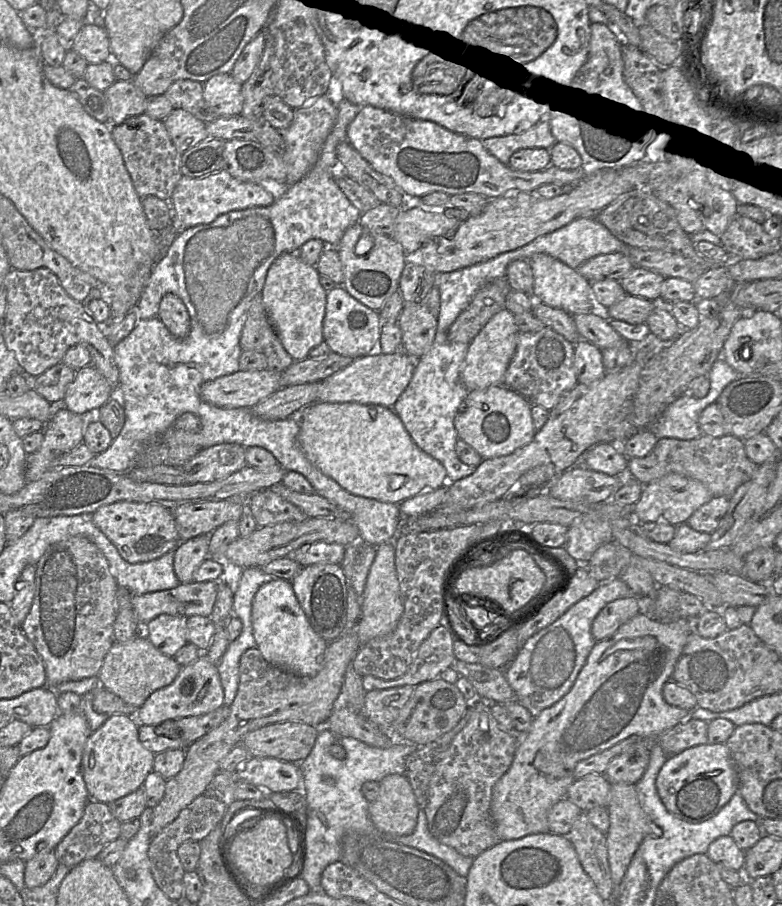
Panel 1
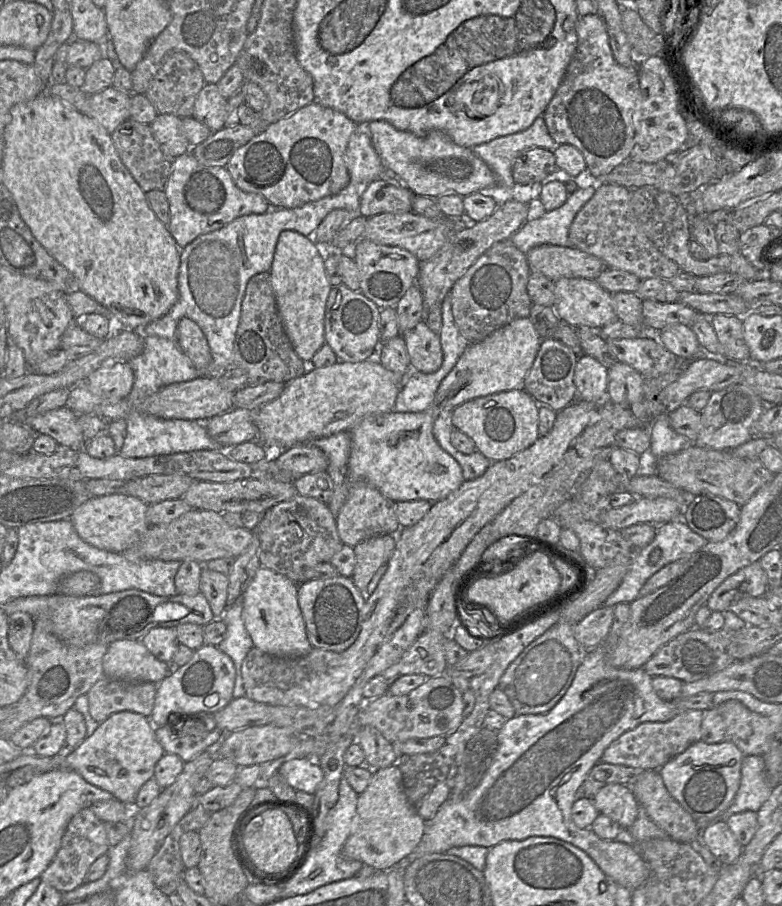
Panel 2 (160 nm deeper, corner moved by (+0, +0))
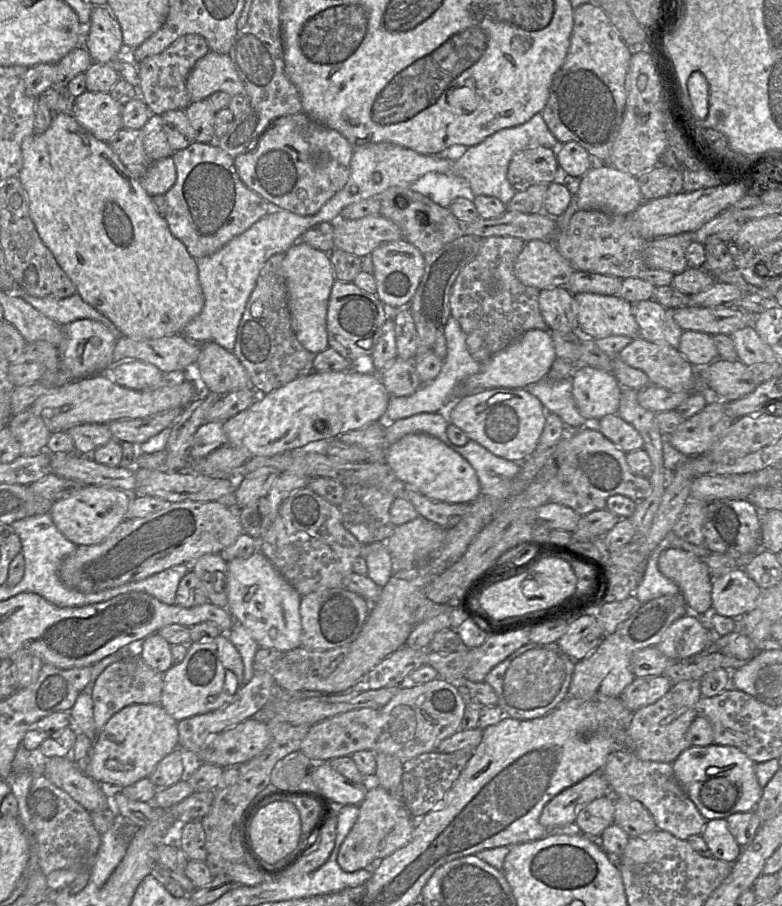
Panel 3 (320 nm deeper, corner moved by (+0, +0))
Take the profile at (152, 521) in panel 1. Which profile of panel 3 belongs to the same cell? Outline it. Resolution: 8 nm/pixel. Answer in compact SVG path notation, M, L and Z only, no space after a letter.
M84 485L69 497L55 501L49 514L59 531L76 545L104 541L126 519L132 494L110 486Z

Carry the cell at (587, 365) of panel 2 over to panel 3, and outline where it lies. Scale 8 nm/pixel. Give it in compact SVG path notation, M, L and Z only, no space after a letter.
M579 365L572 376L572 394L579 413L590 423L594 424L603 417L616 414L623 387L612 373L593 368L587 365Z

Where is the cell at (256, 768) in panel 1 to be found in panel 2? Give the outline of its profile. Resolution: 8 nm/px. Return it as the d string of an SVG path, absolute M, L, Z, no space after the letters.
M285 758L277 772L291 787L313 795L323 779L323 771L319 764L308 758Z

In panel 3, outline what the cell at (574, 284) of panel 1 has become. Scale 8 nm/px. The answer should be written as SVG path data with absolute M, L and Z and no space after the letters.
M579 293L573 297L579 323L578 332L583 338L639 337L639 326L630 302L618 295Z

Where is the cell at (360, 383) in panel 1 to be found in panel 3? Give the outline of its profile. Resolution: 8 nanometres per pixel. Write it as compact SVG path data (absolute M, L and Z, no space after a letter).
M373 371L317 372L299 377L284 386L261 394L245 410L223 422L227 443L248 452L250 456L270 457L307 445L310 442L334 439L368 423L383 420L390 394Z

